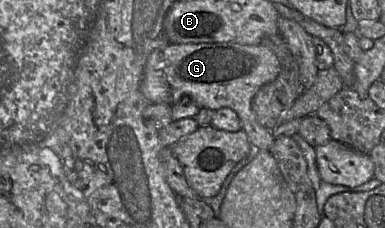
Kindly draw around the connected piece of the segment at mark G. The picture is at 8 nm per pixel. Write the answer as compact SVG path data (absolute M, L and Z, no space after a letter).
M235 42L201 43L201 44L168 44L153 51L145 65L141 92L150 103L174 105L183 97L190 97L200 108L218 110L223 107L234 110L248 135L254 150L270 149L275 137L272 131L265 128L256 119L252 109L252 99L265 84L273 81L281 69L275 53L264 44L243 45Z

